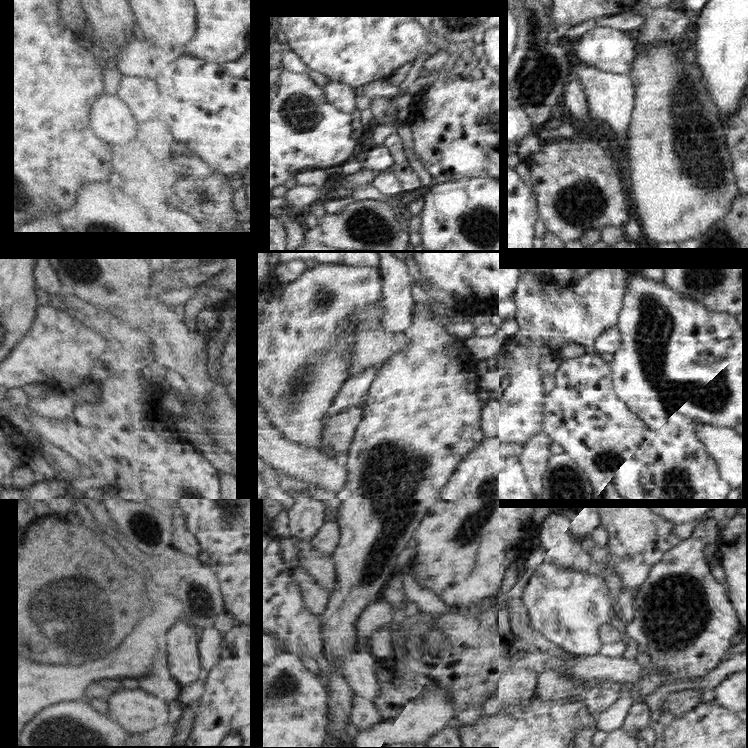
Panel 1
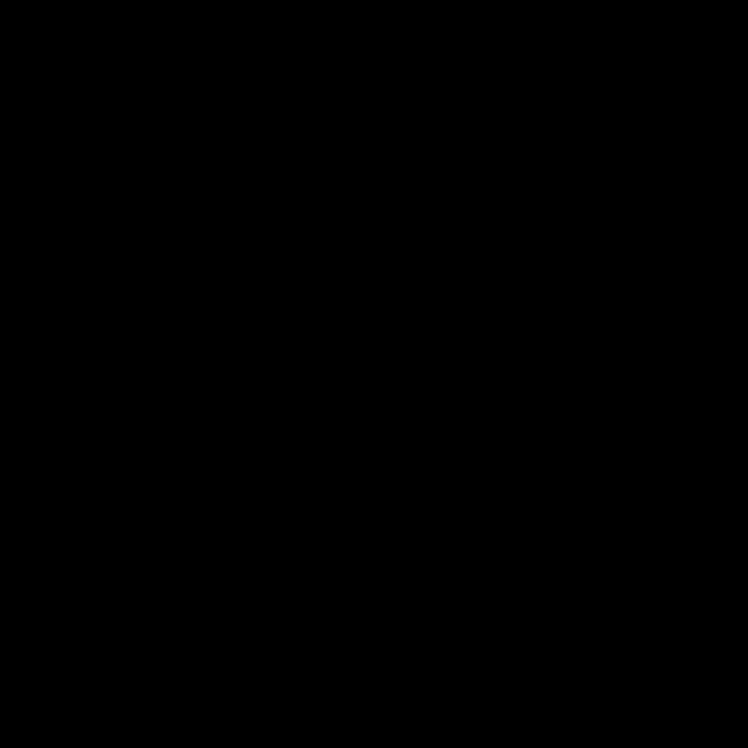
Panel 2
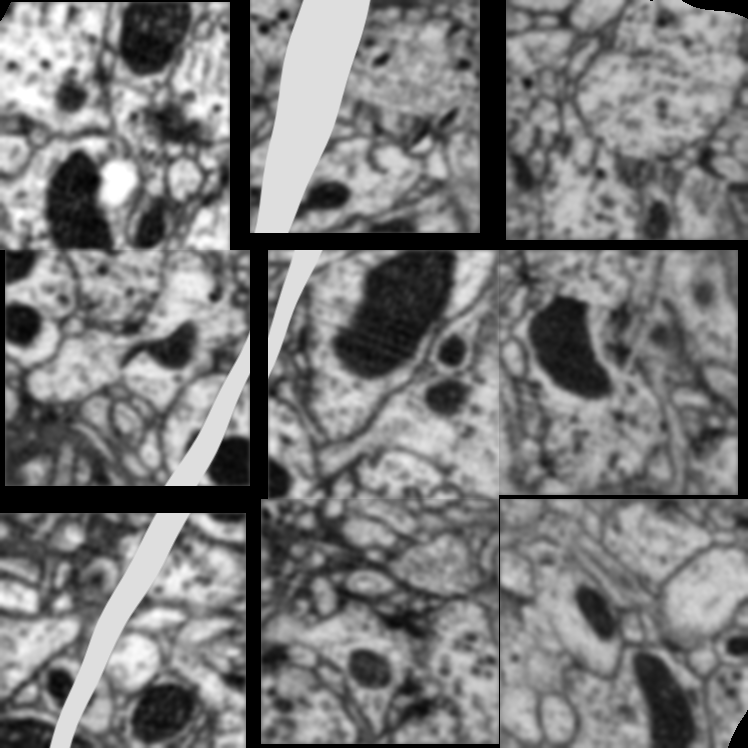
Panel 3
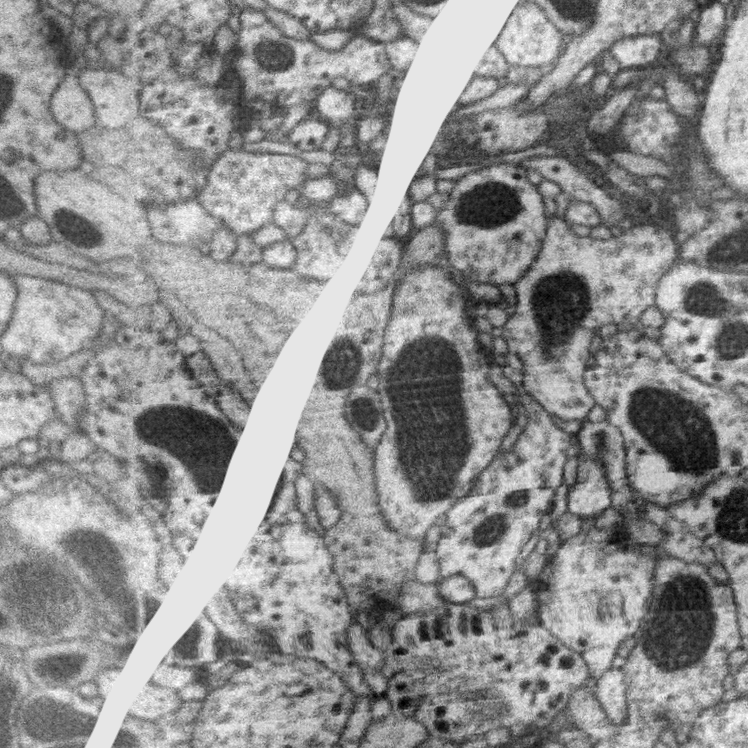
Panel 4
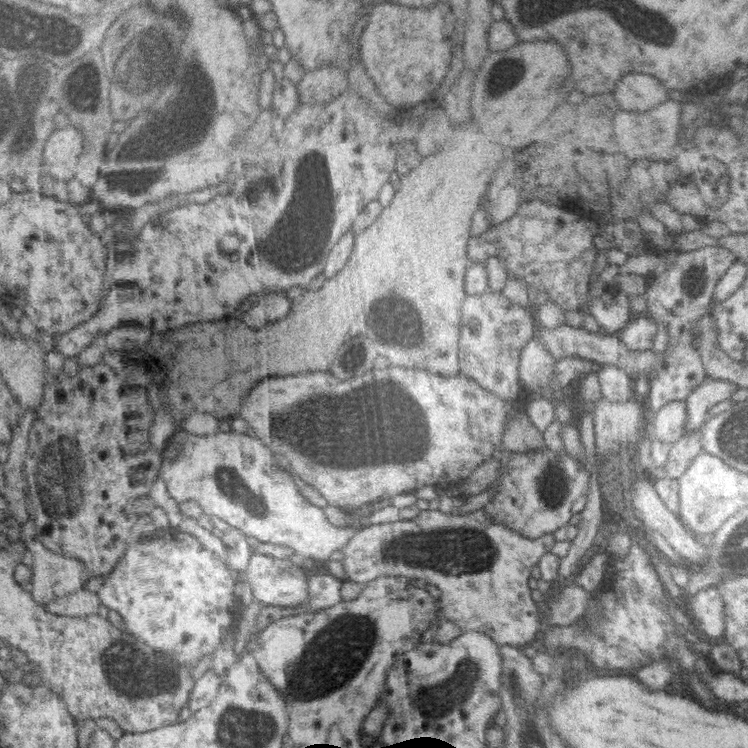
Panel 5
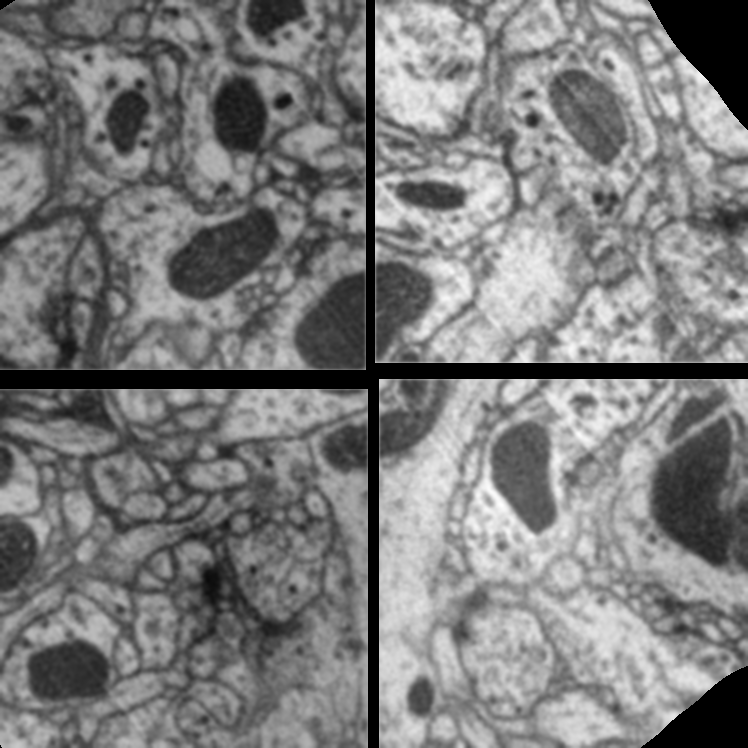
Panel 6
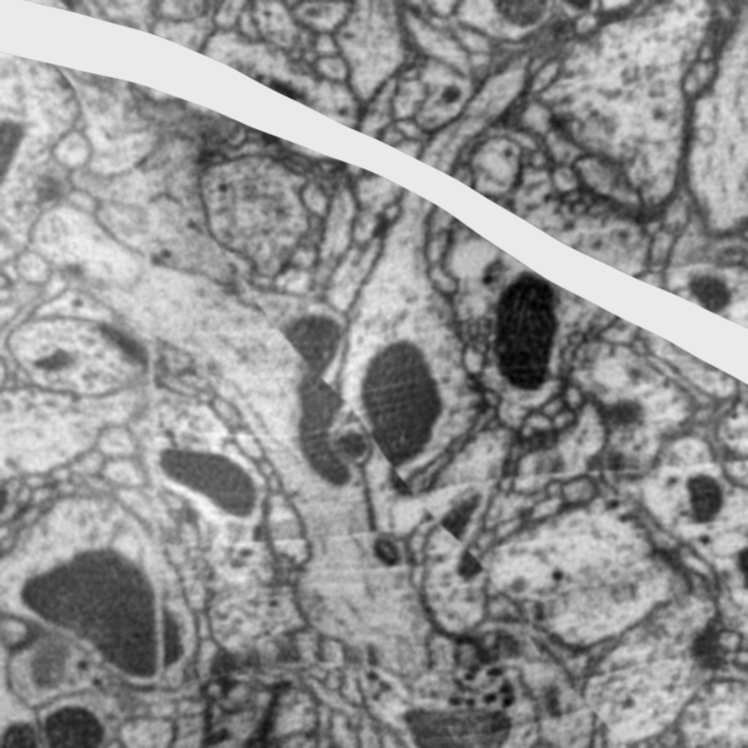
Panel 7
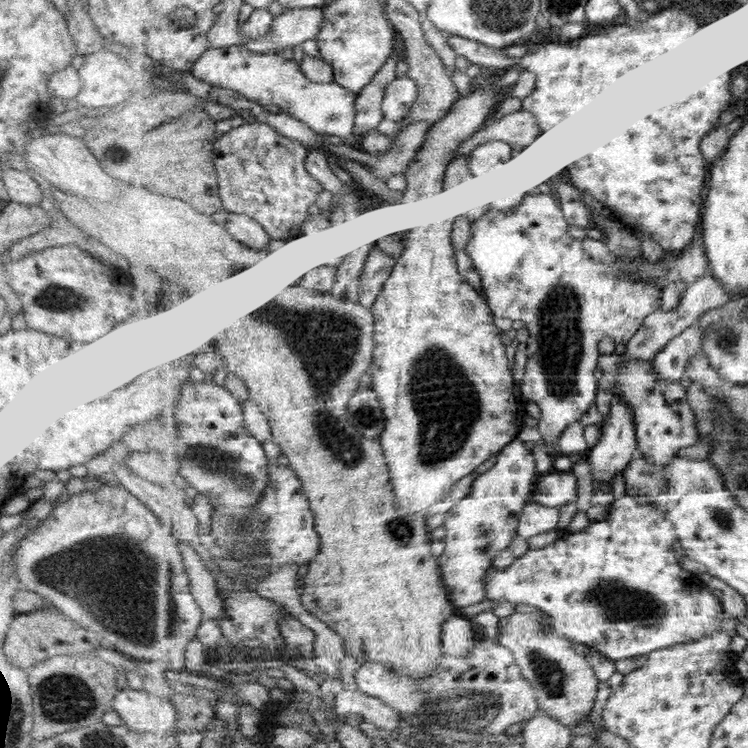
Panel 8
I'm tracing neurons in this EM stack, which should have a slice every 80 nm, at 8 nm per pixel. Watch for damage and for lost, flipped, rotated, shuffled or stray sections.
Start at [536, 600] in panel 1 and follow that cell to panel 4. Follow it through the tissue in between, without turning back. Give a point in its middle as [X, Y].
[601, 589]

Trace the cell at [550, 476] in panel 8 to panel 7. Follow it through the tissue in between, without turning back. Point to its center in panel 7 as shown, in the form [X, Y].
[576, 447]

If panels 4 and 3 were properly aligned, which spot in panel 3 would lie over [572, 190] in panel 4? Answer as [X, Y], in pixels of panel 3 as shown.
[130, 446]

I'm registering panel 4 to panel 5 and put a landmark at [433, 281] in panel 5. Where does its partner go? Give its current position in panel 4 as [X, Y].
[281, 299]

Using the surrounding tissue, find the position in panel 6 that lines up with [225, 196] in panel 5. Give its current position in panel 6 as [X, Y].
[612, 445]

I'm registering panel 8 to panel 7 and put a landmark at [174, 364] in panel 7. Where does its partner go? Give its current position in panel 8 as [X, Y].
[162, 297]

